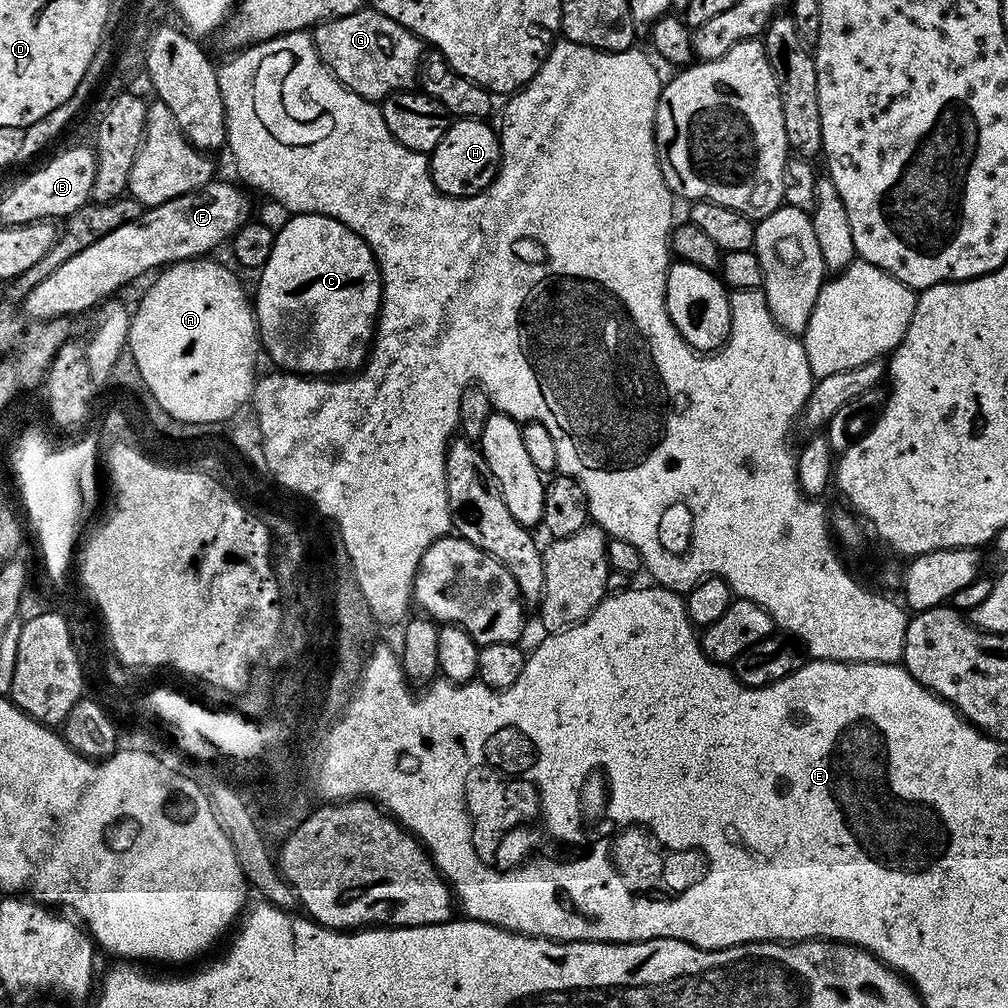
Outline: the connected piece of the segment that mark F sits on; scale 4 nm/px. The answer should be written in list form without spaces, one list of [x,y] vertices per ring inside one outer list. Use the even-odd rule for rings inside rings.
[[[214,178],[198,191],[187,192],[169,202],[153,205],[135,219],[104,235],[62,266],[54,270],[27,293],[22,301],[29,319],[52,320],[55,316],[95,309],[105,299],[119,293],[134,277],[151,273],[180,260],[199,259],[231,239],[233,233],[249,221],[250,202],[234,184]]]

